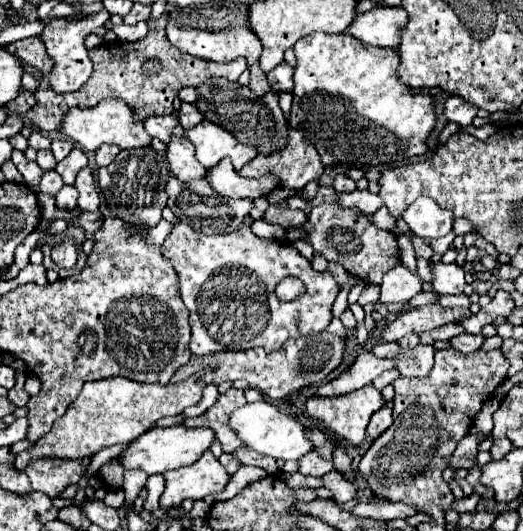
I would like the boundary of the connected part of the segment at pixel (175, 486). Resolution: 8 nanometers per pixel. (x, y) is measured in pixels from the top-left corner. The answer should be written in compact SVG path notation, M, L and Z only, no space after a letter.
M206 449L196 463L180 467L176 471L166 471L164 479L166 489L160 497L162 511L170 509L176 503L182 503L182 499L202 499L210 493L222 491L230 475L210 453L210 449Z

